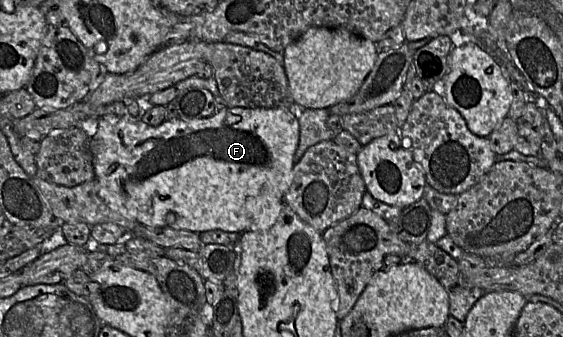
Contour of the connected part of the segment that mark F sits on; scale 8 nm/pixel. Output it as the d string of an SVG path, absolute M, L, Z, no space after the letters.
M298 107L291 108L225 108L210 117L192 120L165 120L159 126L150 126L131 116L105 114L99 118L98 128L90 139L95 179L99 185L100 198L114 211L139 224L156 227L170 227L175 230L189 230L201 233L209 230L222 230L242 234L246 231L269 229L278 218L284 204L284 195L288 190L294 168L294 154L299 143Z

